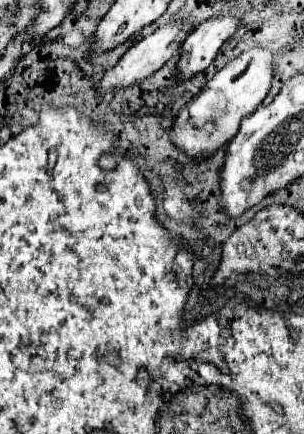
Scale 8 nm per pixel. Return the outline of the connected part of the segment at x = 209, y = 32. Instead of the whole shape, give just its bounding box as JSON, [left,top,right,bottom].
[177,16,239,80]

